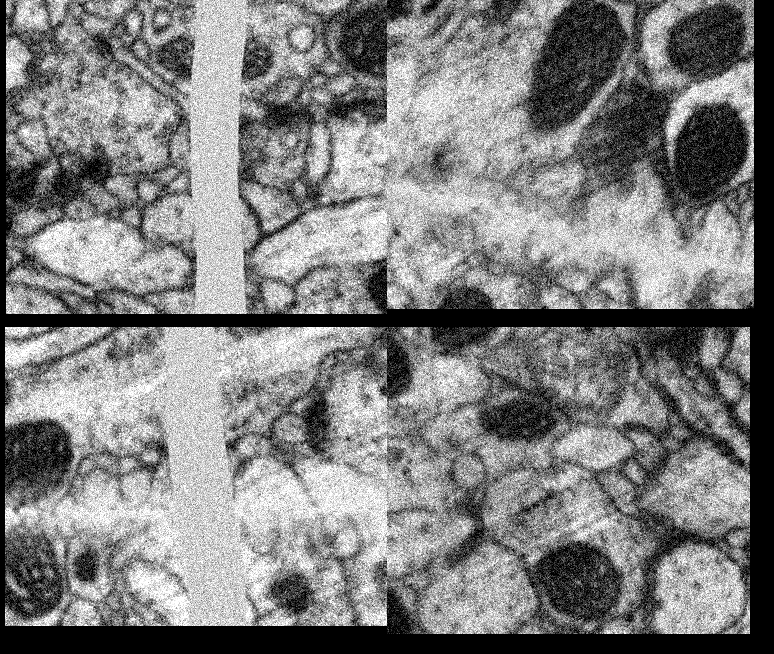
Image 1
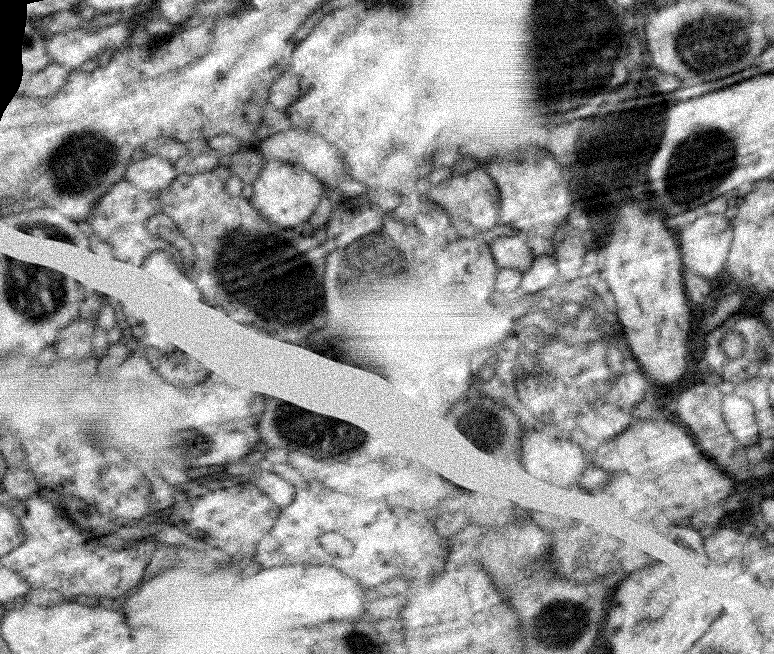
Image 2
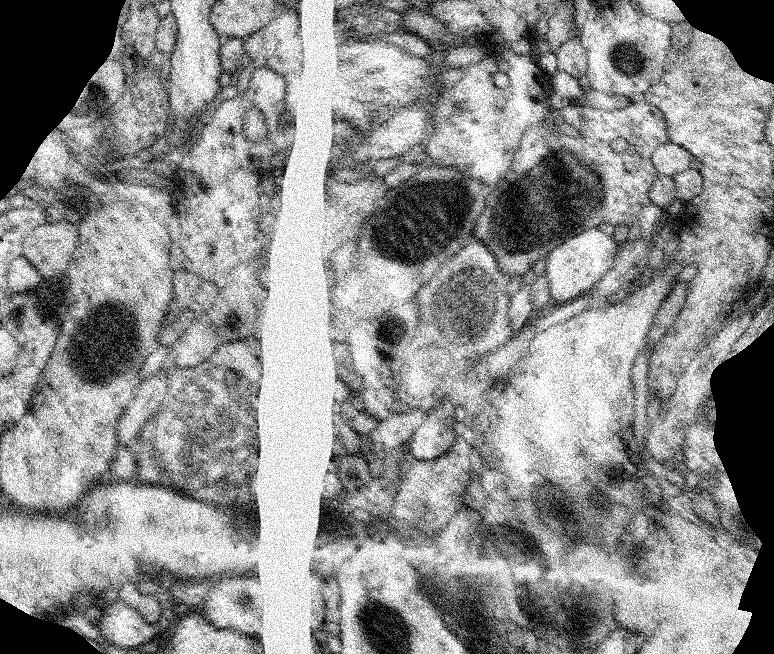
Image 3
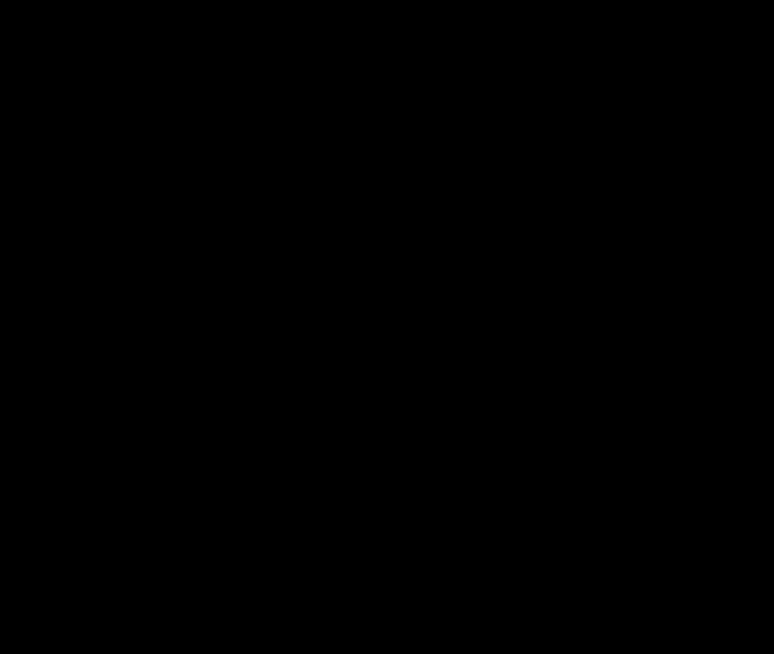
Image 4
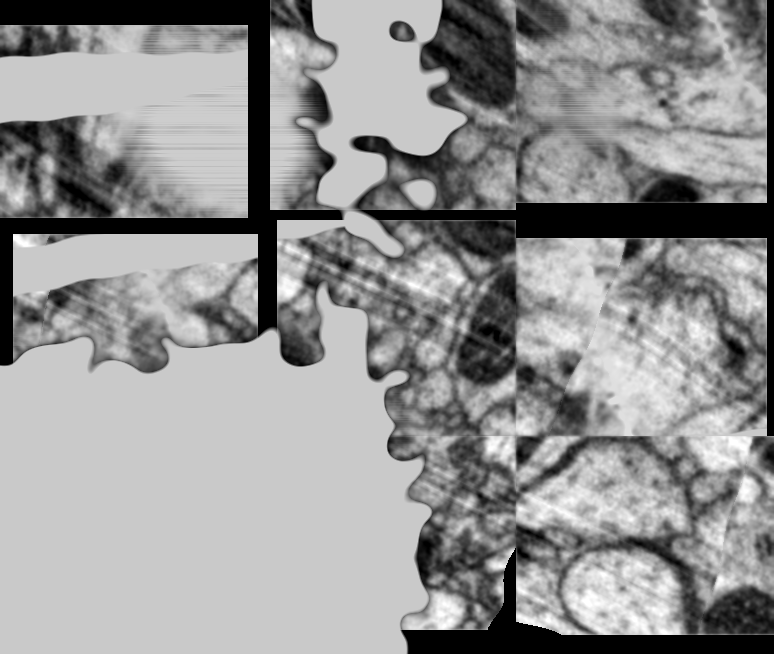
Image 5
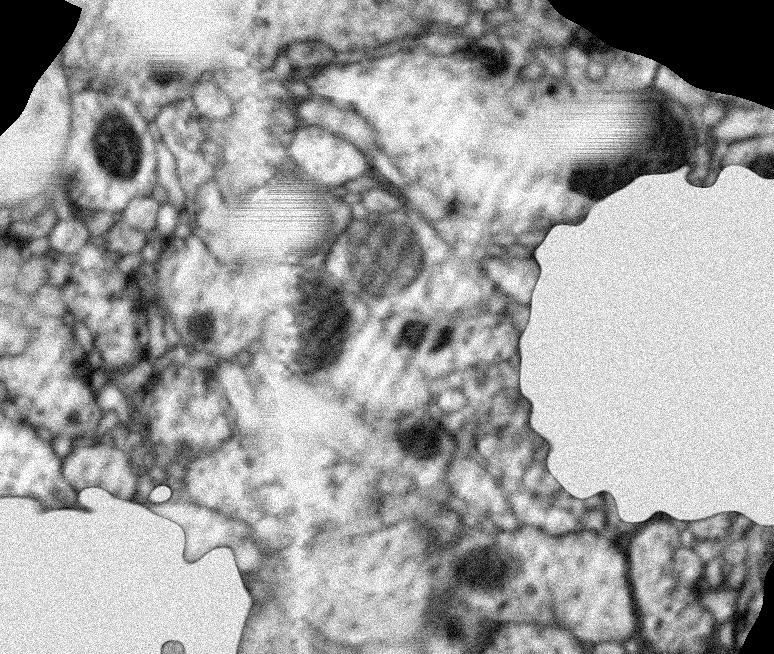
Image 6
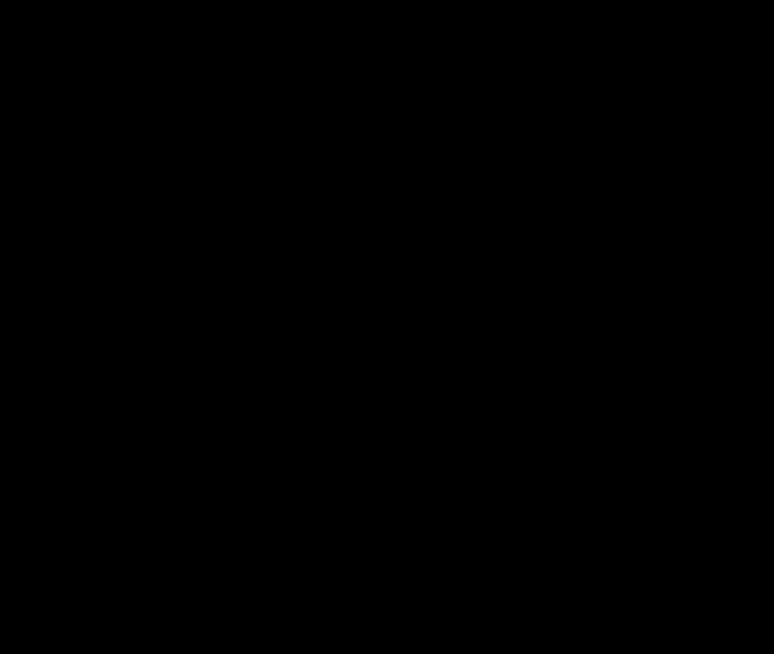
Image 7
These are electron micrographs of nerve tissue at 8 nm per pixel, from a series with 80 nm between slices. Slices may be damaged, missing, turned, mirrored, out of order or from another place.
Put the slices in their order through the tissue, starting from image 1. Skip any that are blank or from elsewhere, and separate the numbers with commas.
1, 5, 2, 6, 3

